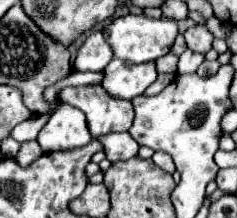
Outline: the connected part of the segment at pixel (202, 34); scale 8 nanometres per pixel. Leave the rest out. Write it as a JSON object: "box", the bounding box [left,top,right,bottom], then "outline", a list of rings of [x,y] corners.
{"box":[183,26,213,54],"outline":[[[193,26],[183,36],[185,36],[185,42],[187,42],[189,50],[199,52],[199,54],[207,54],[211,50],[213,36],[209,34],[209,30],[205,26]]]}

